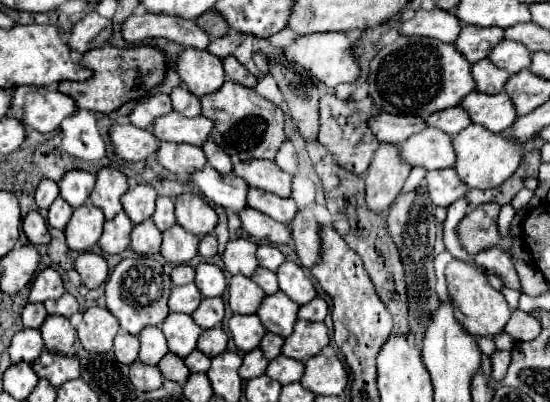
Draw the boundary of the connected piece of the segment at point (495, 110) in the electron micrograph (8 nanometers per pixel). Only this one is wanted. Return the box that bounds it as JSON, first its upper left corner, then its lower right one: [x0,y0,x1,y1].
[461,90,519,132]

